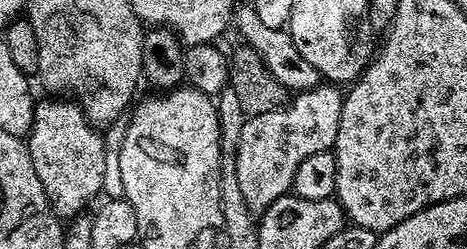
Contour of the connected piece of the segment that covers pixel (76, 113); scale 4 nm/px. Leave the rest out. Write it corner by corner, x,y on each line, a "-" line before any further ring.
52,100
56,102
36,102
36,118
32,122
32,130
26,135
26,145
30,152
30,160
34,164
34,172
38,172
38,180
42,180
42,188
46,188
46,196
50,200
52,210
61,220
72,220
83,215
88,201
103,191
102,176
106,176
106,148
104,134
89,122
87,116
72,100

